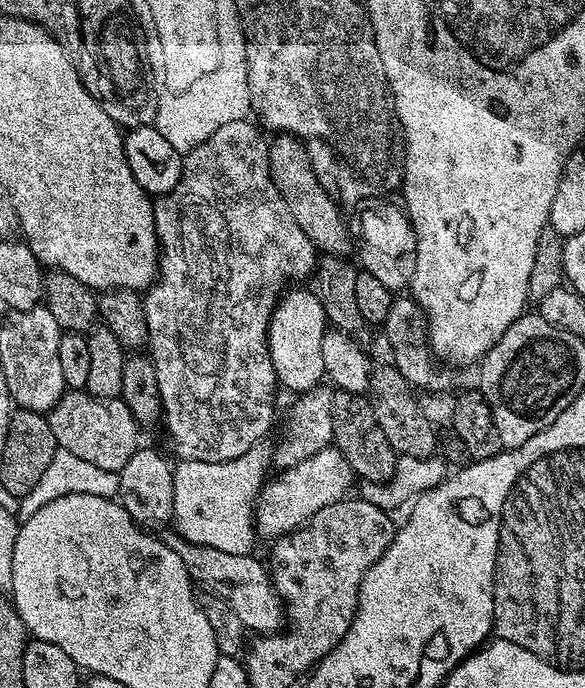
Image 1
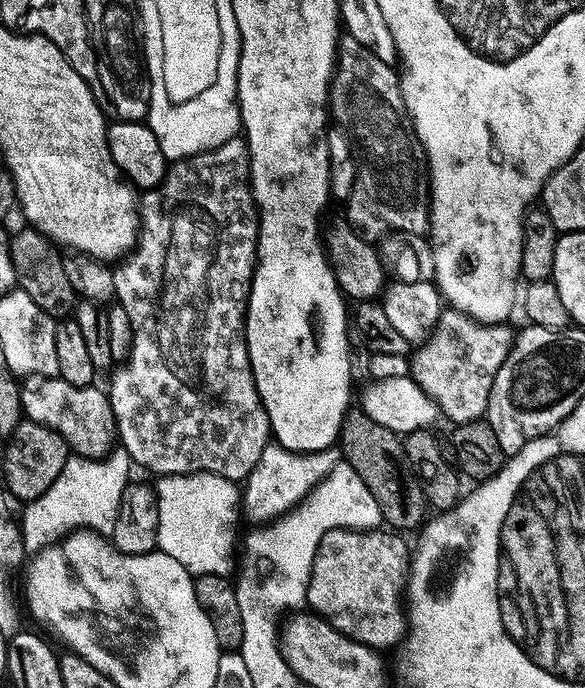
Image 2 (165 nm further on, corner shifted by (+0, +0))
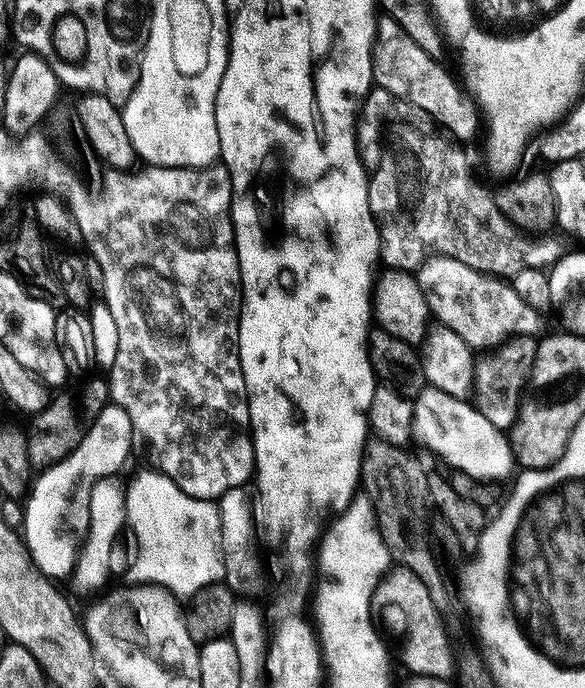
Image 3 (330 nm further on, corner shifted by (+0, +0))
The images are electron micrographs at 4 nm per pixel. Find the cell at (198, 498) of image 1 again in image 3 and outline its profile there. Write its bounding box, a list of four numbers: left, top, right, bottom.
[124,470,224,598]

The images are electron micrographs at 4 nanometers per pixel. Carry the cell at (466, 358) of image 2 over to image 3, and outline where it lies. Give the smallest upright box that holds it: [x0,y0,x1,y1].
[472,336,537,429]

